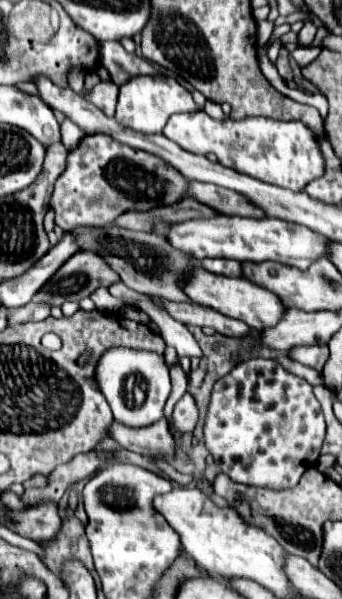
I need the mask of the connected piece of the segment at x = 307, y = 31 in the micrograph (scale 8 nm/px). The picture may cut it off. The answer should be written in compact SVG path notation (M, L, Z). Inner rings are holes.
M304 21L304 27L298 33L298 45L300 47L310 47L312 41L314 41L314 35L316 35L316 27L310 21Z

